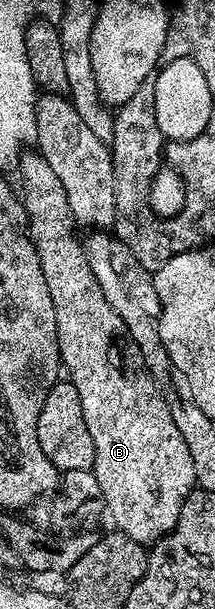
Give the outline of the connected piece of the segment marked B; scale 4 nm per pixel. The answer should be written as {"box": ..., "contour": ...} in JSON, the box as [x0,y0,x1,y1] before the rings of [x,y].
{"box":[16,151,196,547],"contour":[[[26,151],[18,160],[16,176],[18,176],[16,192],[21,197],[22,206],[26,212],[26,227],[30,234],[30,241],[36,247],[36,255],[40,259],[40,271],[44,271],[44,283],[48,283],[48,295],[52,295],[52,307],[56,307],[56,335],[58,336],[60,365],[65,372],[66,369],[70,372],[67,373],[69,381],[74,384],[76,391],[80,391],[80,407],[84,407],[84,423],[88,423],[88,435],[92,435],[92,443],[94,444],[92,472],[96,475],[96,483],[100,483],[101,502],[108,517],[110,513],[111,519],[114,520],[113,528],[117,532],[128,535],[147,547],[153,546],[154,542],[168,536],[174,530],[180,515],[180,507],[184,507],[188,495],[194,492],[196,488],[192,455],[188,455],[188,446],[185,445],[184,438],[181,437],[176,423],[172,423],[172,411],[168,411],[168,403],[158,389],[158,384],[150,378],[150,372],[142,366],[141,360],[128,348],[126,328],[120,319],[120,315],[116,315],[116,311],[112,311],[112,306],[108,304],[108,299],[104,299],[104,291],[100,291],[100,283],[96,283],[96,275],[92,275],[92,267],[86,258],[86,246],[80,240],[80,237],[78,241],[77,235],[74,234],[76,222],[72,215],[72,207],[68,207],[68,194],[65,193],[60,179],[56,179],[56,171],[52,171],[52,167],[48,167],[48,163],[42,158],[41,153]]]}

